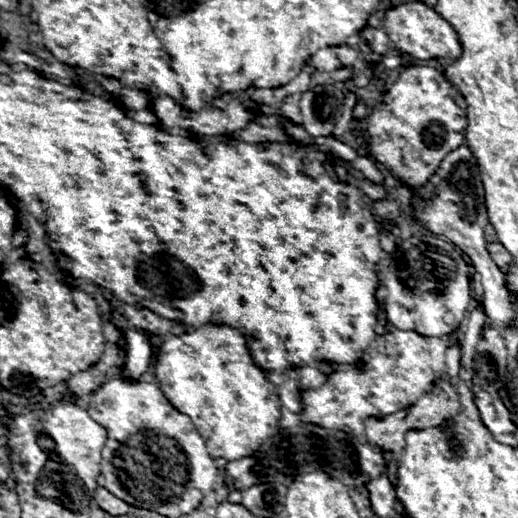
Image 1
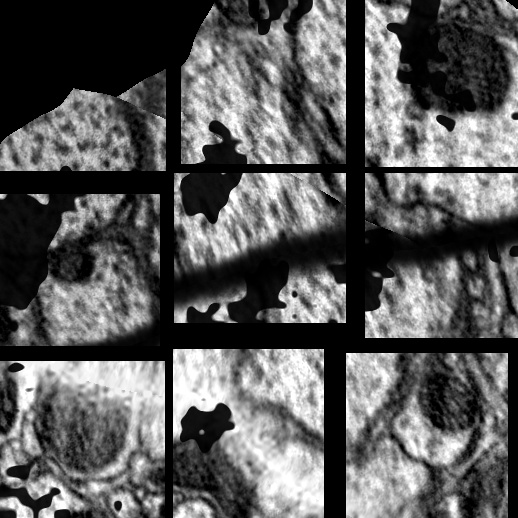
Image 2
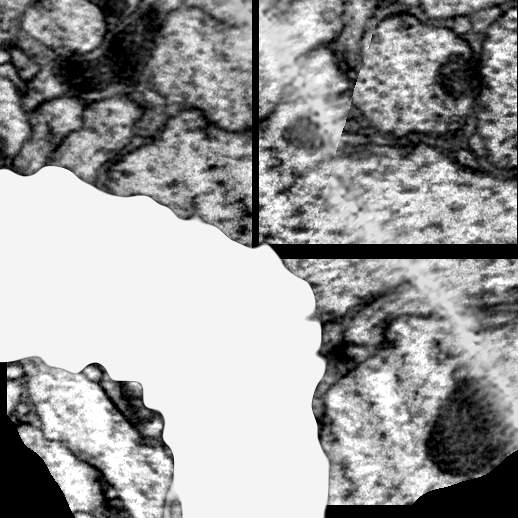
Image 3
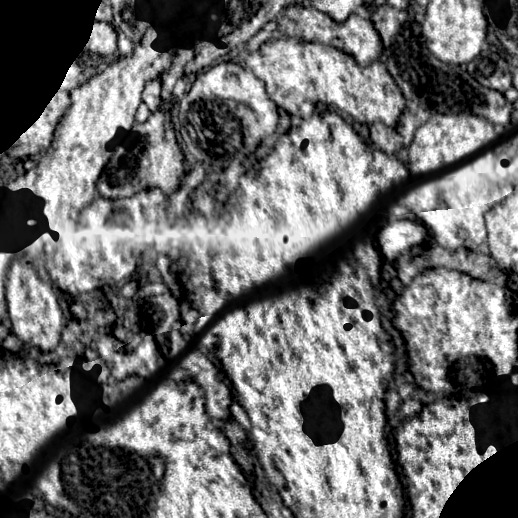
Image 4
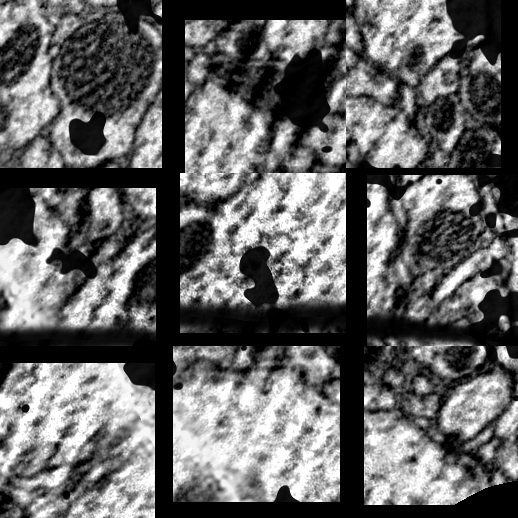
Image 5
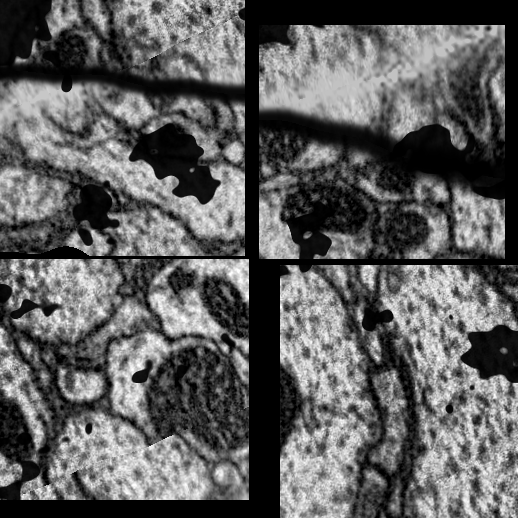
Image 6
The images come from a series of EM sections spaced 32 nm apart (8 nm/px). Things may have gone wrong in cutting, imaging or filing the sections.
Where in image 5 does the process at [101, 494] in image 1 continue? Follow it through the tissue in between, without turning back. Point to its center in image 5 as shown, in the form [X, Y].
[70, 22]

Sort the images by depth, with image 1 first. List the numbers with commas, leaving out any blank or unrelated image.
1, 4, 3, 2, 5, 6

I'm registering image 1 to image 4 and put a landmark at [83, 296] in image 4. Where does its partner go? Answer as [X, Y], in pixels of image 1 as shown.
[392, 77]

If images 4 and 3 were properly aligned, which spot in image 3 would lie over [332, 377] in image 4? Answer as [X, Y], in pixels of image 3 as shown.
[433, 208]

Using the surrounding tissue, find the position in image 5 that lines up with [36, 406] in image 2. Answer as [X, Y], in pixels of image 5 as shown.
[56, 63]

